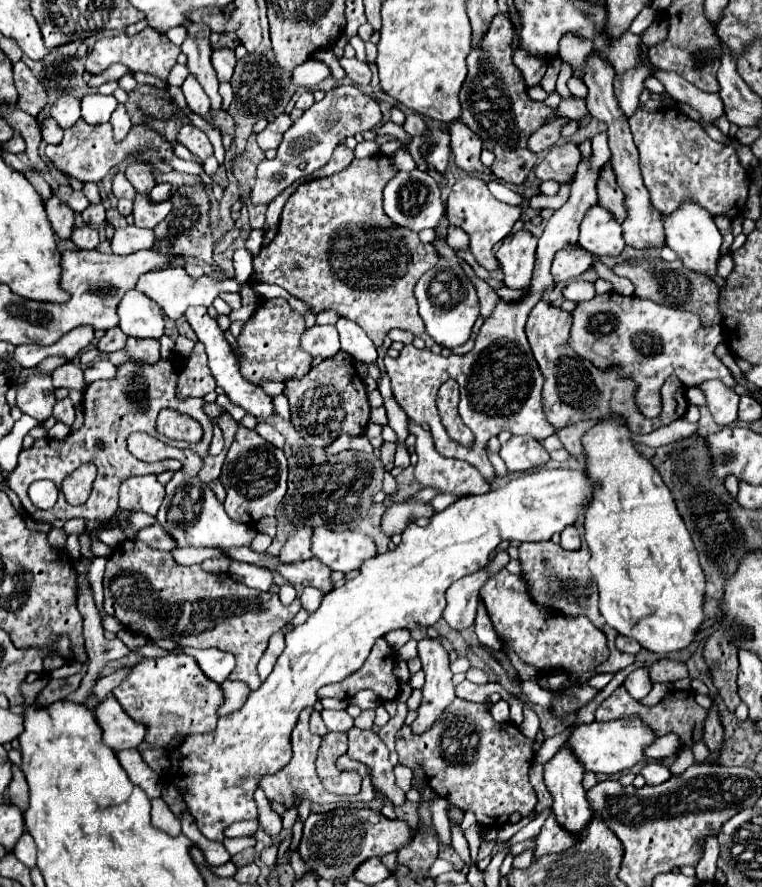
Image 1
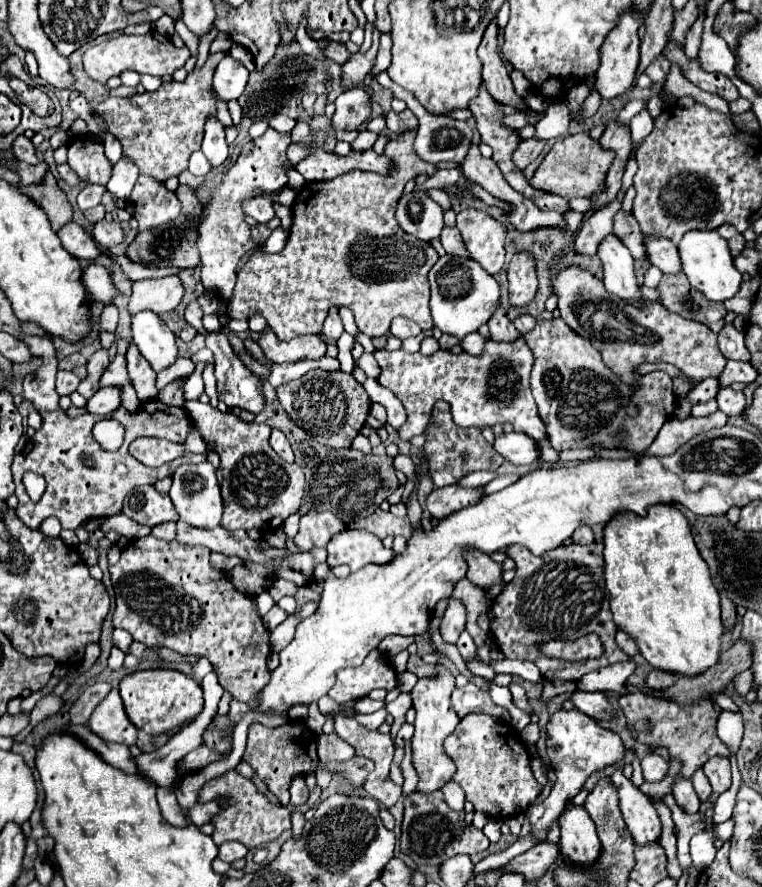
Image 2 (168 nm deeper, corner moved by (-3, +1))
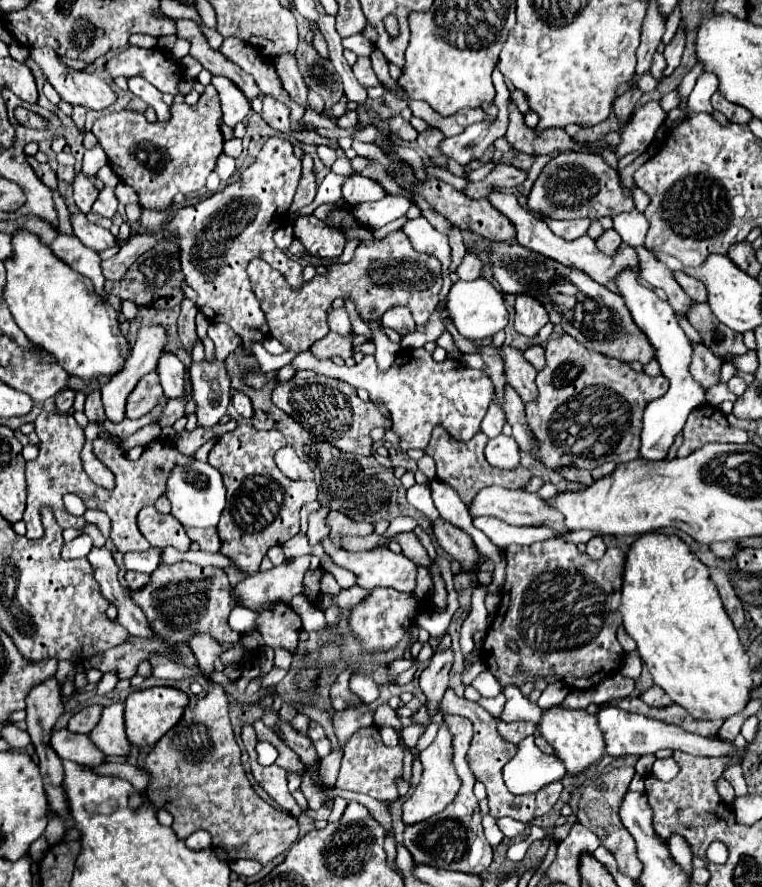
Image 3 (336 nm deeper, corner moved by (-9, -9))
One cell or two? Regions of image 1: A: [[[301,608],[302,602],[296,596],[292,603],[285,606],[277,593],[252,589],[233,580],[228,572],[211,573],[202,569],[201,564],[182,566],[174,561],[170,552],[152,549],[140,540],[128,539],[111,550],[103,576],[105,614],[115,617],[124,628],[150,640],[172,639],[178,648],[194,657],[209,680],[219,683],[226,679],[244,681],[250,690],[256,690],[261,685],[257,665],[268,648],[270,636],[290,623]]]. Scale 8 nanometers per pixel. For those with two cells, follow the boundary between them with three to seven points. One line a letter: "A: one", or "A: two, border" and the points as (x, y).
A: two, border (181, 649), (188, 645), (230, 652), (234, 666), (228, 678)

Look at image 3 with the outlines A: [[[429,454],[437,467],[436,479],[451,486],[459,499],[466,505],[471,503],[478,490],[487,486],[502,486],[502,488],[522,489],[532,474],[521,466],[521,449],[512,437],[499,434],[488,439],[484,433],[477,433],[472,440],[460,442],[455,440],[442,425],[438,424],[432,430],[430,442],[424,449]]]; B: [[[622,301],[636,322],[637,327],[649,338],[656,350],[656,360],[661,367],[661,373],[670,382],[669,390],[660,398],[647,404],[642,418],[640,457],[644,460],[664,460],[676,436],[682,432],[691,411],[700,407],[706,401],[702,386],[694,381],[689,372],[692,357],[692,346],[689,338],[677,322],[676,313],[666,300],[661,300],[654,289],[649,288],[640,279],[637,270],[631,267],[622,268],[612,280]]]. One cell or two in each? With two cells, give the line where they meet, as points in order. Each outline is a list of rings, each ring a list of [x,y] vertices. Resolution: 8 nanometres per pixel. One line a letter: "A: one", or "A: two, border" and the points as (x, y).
A: two, border (488, 439), (483, 453), (492, 465), (501, 468), (514, 468), (520, 465)
B: one

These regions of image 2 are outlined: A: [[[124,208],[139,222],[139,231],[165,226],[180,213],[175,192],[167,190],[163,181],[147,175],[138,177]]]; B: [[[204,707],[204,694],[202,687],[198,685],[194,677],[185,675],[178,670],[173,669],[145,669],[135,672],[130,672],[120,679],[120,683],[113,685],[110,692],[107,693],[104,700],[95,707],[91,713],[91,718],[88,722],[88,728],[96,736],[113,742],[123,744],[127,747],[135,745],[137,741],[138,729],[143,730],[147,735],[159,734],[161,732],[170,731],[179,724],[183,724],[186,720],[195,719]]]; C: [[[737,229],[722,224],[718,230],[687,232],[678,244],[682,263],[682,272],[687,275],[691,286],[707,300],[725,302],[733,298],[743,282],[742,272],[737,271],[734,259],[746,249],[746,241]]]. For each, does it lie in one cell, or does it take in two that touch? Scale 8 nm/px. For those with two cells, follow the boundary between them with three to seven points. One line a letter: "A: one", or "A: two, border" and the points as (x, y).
A: one
B: two, border (117, 685), (126, 716), (138, 728)
C: two, border (715, 231), (724, 239), (729, 253), (734, 258)

